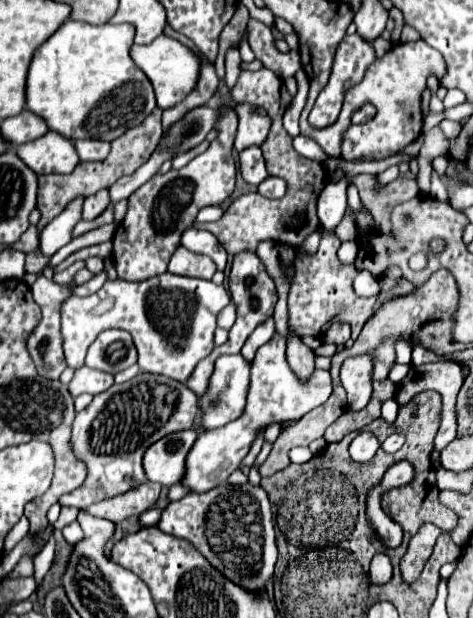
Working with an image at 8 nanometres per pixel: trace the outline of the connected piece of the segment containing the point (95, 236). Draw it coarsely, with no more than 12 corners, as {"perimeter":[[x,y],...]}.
{"perimeter":[[116,223],[102,225],[80,237],[74,237],[52,259],[62,263],[70,253],[110,241]]}

